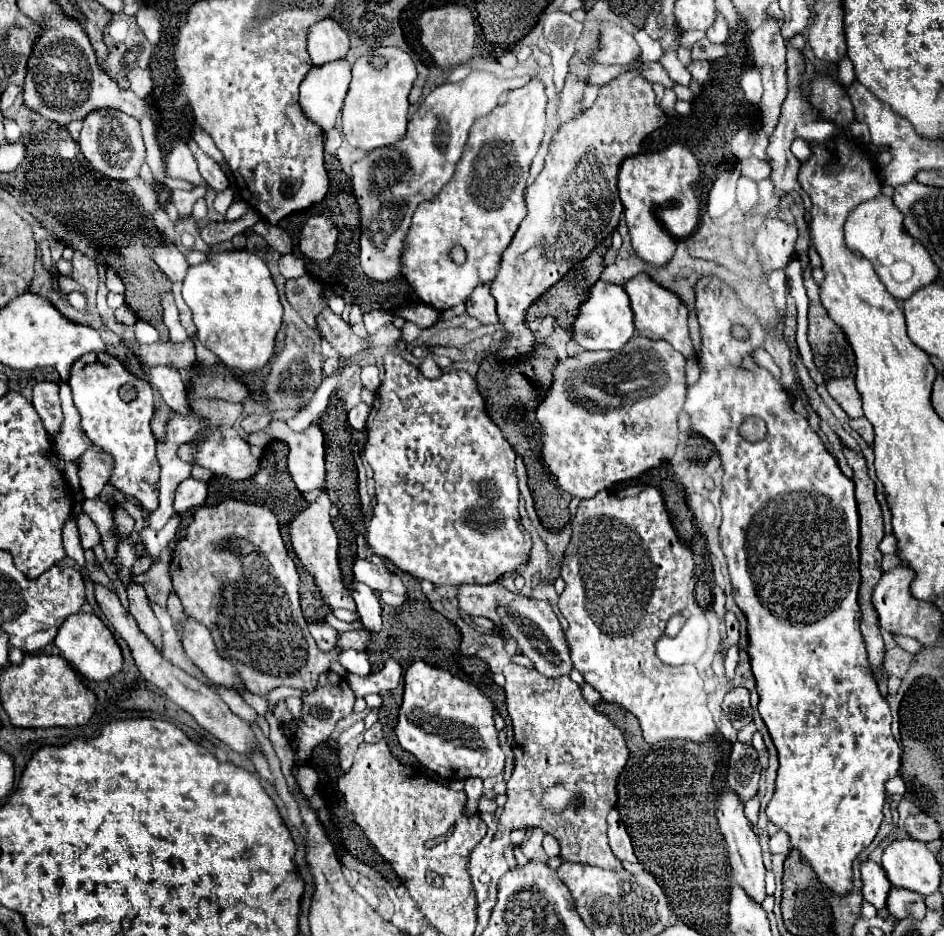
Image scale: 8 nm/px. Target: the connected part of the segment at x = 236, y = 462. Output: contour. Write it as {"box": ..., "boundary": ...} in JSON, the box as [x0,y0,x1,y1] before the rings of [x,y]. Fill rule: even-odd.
{"box":[196,428,260,480],"boundary":[[[210,428],[198,446],[196,462],[230,480],[248,480],[260,470],[260,462],[250,454],[248,442],[232,428]]]}

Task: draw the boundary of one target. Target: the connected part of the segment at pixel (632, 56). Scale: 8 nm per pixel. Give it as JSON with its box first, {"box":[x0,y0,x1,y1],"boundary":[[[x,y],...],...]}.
{"box":[596,24,640,64],"boundary":[[[604,24],[600,38],[600,52],[596,62],[600,64],[628,64],[640,56],[636,40],[614,24]]]}

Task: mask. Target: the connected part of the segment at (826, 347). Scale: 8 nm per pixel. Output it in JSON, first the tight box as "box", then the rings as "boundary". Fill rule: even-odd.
{"box":[804,268,864,418],"boundary":[[[810,268],[804,272],[804,286],[806,286],[806,292],[808,292],[808,300],[810,300],[810,310],[808,310],[808,342],[810,342],[812,352],[814,352],[816,368],[822,372],[824,384],[826,384],[826,388],[830,392],[830,396],[842,406],[842,410],[850,418],[860,418],[864,414],[862,414],[860,394],[858,394],[858,390],[854,386],[854,376],[856,376],[854,352],[852,352],[850,344],[846,342],[842,330],[824,312],[824,308],[820,304],[820,296],[818,296],[818,284],[812,280]]]}

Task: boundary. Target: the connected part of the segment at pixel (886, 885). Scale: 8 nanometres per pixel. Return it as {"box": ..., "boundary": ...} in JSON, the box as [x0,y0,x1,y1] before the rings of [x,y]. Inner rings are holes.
{"box":[860,860,892,912],"boundary":[[[866,860],[866,862],[862,862],[860,872],[862,872],[862,896],[864,896],[864,900],[882,912],[886,908],[886,898],[888,898],[892,884],[888,882],[884,870],[880,870],[880,868],[882,866],[878,866],[876,862]]]}

